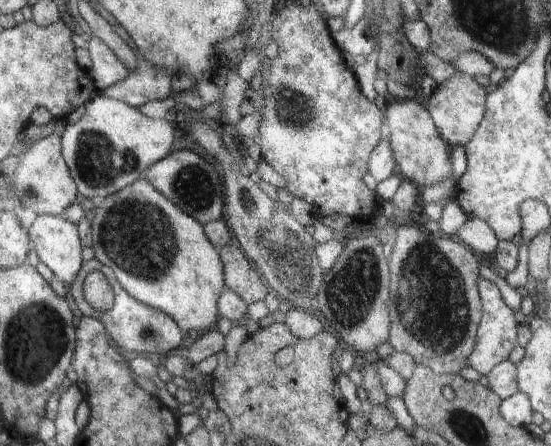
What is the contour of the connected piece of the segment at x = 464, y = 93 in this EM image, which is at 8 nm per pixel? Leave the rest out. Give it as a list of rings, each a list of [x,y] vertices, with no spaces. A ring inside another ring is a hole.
[[[457,73],[451,79],[437,84],[433,93],[427,97],[427,104],[424,106],[435,119],[441,138],[444,138],[453,146],[465,146],[472,140],[479,123],[483,120],[485,88],[472,76],[465,73]]]

